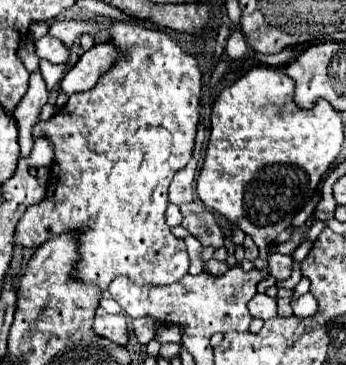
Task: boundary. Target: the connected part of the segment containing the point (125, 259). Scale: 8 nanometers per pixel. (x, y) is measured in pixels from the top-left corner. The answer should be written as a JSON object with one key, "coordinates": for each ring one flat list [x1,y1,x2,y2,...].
{"coordinates":[[112,22,110,24,110,42,116,46,118,56,114,60,114,64,110,66,110,70,106,70,102,74,102,78,98,78,96,86,88,92,82,94,72,94,68,100,68,106,64,104,58,114,54,114,54,118,46,120,46,122,38,122,38,126,34,126,34,136,48,136,48,140,54,146,54,164,52,164,52,172,48,178,48,186,46,186,46,198,40,204,30,206,22,220,16,226,16,242,22,246,40,246,42,242,50,240,52,236,58,236,60,232,66,230,82,230,82,236,78,238,80,242,80,262,76,266,76,278,80,278,82,282,94,282,98,284,102,290,108,290,108,284,116,278,116,276,130,276,136,284,140,286,156,286,156,284,170,284,170,282,178,282,186,272,188,272,188,254,186,254,186,246,182,240,178,240,172,232,170,226,164,220,164,212,168,206,168,186,174,178,174,174,178,170,182,170,190,158,192,158,192,148,194,148,194,136,196,136,196,128,198,128,198,118,200,118,200,94,202,94,202,74,198,68,196,58,192,58,192,54,188,54,186,50,182,50,174,40,168,40,168,36,164,32,152,32,148,28,142,28,138,24,130,24,130,22]]}

